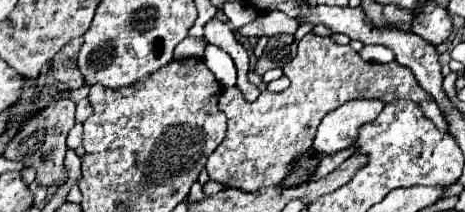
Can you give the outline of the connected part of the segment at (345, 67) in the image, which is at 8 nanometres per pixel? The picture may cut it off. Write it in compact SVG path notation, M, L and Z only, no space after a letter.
M216 18L210 20L204 26L204 40L228 52L238 68L236 86L240 90L236 86L226 88L222 90L218 100L220 110L228 116L226 138L206 162L210 180L224 186L244 192L256 192L264 186L278 186L290 174L300 156L310 150L318 122L322 122L322 118L330 110L342 106L348 100L378 98L382 102L394 102L396 98L410 98L422 106L426 118L430 118L440 130L446 130L446 120L436 100L418 86L410 68L402 64L366 62L350 46L340 46L332 38L322 38L310 32L300 40L296 58L282 68L284 76L290 78L290 86L280 94L270 94L268 90L260 94L260 90L246 78L248 54L244 46L234 38L234 32L228 24Z

